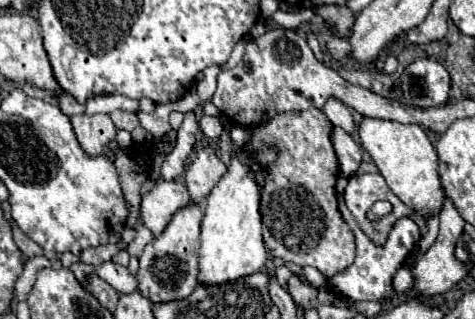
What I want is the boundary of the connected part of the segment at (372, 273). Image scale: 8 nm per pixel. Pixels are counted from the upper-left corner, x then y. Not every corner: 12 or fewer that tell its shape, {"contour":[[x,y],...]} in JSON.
{"contour":[[343,198],[339,212],[354,233],[356,256],[329,280],[351,300],[393,298],[391,280],[421,238],[411,218],[387,244],[361,232]]}

